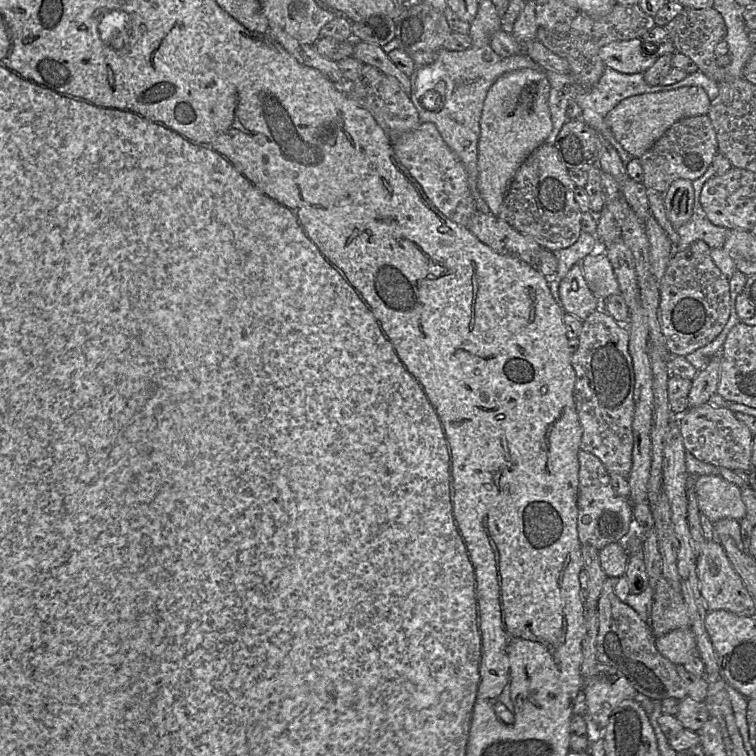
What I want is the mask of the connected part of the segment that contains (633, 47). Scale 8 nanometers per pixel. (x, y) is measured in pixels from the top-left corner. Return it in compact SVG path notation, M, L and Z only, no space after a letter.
M641 38L625 41L615 41L603 46L599 56L605 66L621 73L633 74L647 71L660 55L648 55L642 49Z

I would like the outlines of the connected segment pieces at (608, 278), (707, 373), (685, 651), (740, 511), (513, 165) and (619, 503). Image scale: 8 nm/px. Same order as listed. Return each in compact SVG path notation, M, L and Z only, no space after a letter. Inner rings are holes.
M591 253L582 259L580 265L588 287L597 298L603 300L620 294L618 280L606 253Z
M721 352L711 358L708 365L700 370L692 380L692 387L688 395L689 408L697 407L709 401L717 392L720 379Z
M690 628L675 629L655 639L658 651L676 666L685 665L697 654L697 643Z
M720 476L695 477L694 491L701 514L713 523L724 518L741 521L746 515L741 489Z
M521 69L500 76L490 87L480 120L478 190L497 216L511 182L525 159L545 143L553 129L548 99L550 84L545 70Z
M579 450L578 536L582 545L602 550L606 545L620 542L630 531L635 531L633 505L629 498L617 495L612 487L610 474L593 454Z

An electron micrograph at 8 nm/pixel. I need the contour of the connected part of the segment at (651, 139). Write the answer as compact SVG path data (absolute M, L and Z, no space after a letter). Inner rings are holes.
M686 86L675 90L644 93L631 96L618 103L605 117L605 123L615 139L634 158L640 158L677 121L706 115L711 100L699 86Z

